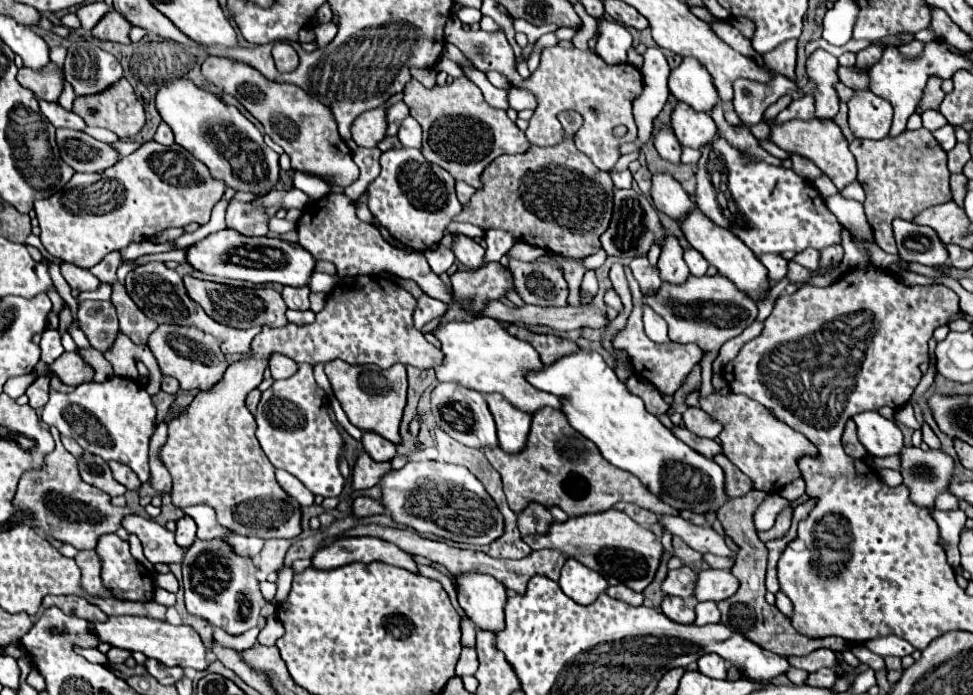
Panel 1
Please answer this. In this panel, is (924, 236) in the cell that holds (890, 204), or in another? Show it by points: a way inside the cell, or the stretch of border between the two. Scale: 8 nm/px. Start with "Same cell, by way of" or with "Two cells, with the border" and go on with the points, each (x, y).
Two cells, with the border (898, 255), (898, 248), (896, 245), (894, 230), (892, 227), (893, 220), (895, 218), (904, 218), (905, 220), (913, 221)

